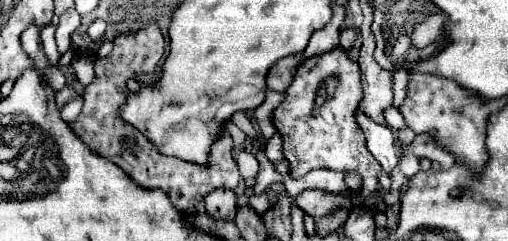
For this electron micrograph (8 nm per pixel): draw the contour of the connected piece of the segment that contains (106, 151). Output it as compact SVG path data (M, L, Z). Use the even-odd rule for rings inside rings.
M147 26L139 32L117 36L113 40L113 50L105 58L95 62L95 78L83 92L83 100L85 100L83 110L77 116L77 120L69 126L77 132L77 136L81 136L81 140L93 152L97 152L99 156L105 156L107 160L111 160L113 164L123 168L139 186L151 188L151 190L153 188L163 190L179 210L187 212L197 204L199 198L207 196L215 188L233 190L239 184L241 176L239 176L239 168L231 156L233 140L227 132L223 132L217 138L217 142L213 144L213 150L209 156L211 166L205 168L205 166L183 162L179 158L161 156L157 152L157 148L145 146L145 136L141 132L137 132L135 128L131 128L127 122L123 122L119 118L119 108L123 106L125 98L129 96L125 82L129 78L133 78L135 74L153 72L157 68L159 60L163 58L163 48L165 48L165 42L159 26Z

